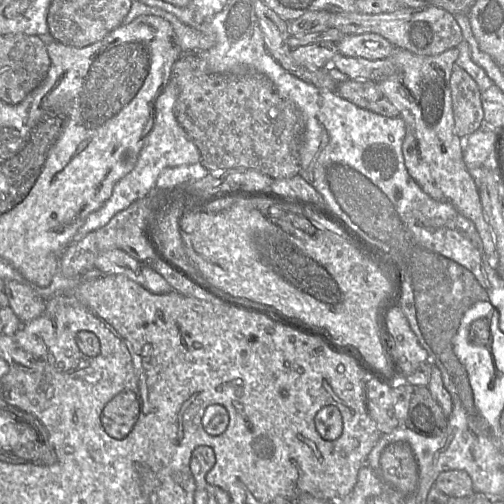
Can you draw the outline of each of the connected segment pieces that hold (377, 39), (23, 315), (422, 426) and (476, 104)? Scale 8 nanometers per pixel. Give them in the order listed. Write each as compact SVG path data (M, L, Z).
M376 33L346 34L337 43L338 52L344 56L368 60L389 57L395 46Z
M4 280L4 285L9 306L22 323L27 323L44 313L46 300L32 288L15 280Z
M417 386L402 425L423 436L436 436L447 428L448 419L428 387Z
M454 65L450 76L454 132L460 138L478 130L484 122L481 91L474 79Z

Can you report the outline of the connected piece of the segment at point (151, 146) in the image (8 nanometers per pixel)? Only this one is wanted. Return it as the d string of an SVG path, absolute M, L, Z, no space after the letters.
M169 83L154 103L154 125L144 140L135 167L121 178L115 185L110 198L98 210L92 212L72 239L73 242L82 240L89 233L104 227L119 212L128 208L136 200L143 198L156 189L160 173L169 167L190 165L200 162L200 152L175 116L175 104L178 88Z

